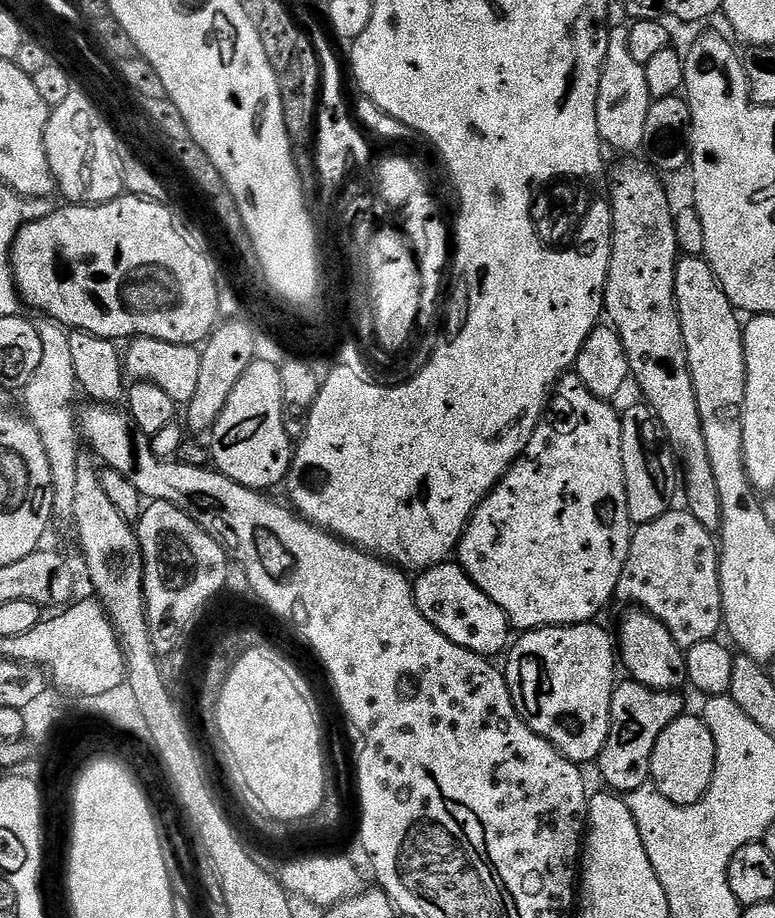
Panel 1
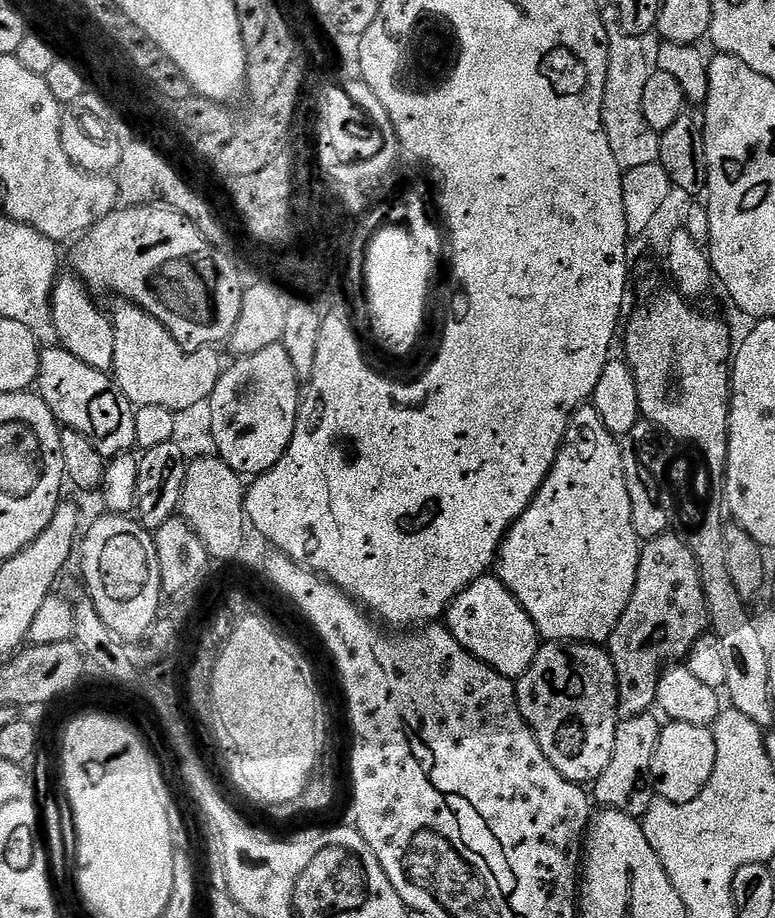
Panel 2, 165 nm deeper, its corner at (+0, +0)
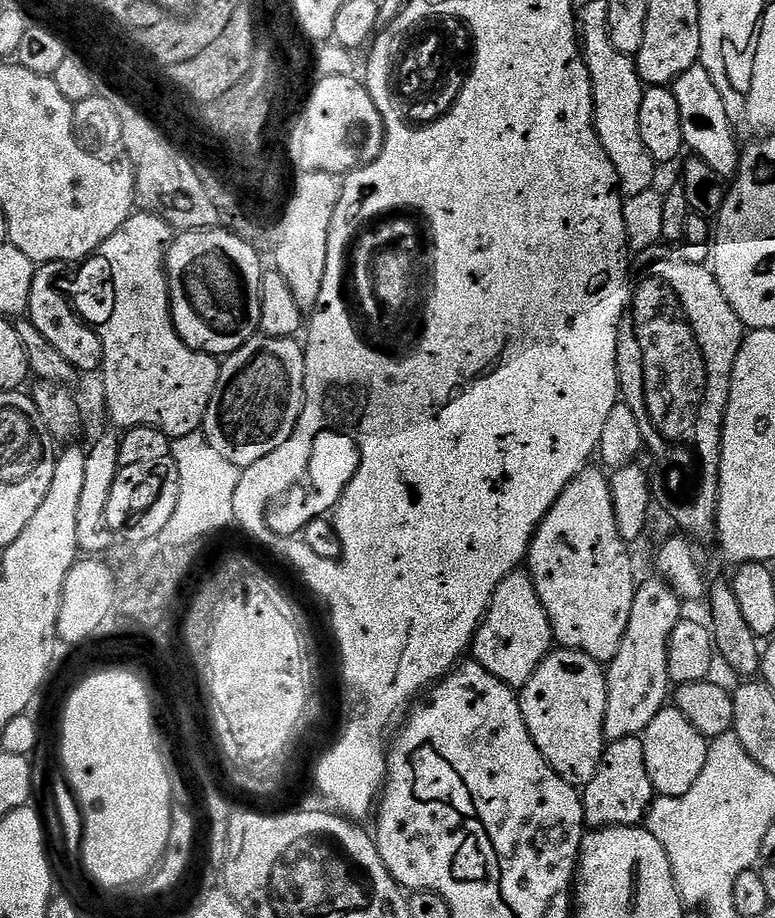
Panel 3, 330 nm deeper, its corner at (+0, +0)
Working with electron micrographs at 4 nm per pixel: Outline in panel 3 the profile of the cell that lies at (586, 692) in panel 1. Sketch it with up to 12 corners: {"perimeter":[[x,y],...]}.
{"perimeter":[[553,650],[524,683],[534,746],[583,790],[606,747],[601,661]]}

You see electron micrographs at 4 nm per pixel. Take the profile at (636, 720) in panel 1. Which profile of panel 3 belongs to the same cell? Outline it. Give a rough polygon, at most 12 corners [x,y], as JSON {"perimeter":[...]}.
{"perimeter":[[613,740],[582,790],[589,829],[645,823],[644,741]]}

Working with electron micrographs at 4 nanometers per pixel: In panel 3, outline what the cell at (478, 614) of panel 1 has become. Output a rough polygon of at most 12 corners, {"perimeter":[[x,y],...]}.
{"perimeter":[[510,573],[471,659],[520,690],[553,648],[531,576]]}

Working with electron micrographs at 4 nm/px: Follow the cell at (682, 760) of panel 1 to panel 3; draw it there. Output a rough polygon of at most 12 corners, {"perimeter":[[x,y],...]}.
{"perimeter":[[665,706],[642,739],[659,795],[698,782],[709,741]]}

